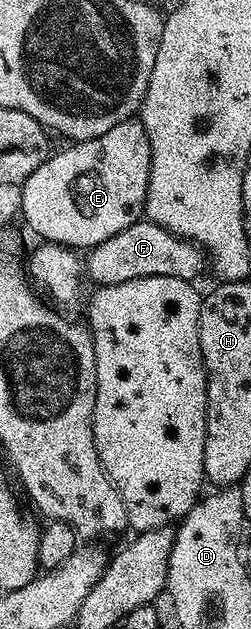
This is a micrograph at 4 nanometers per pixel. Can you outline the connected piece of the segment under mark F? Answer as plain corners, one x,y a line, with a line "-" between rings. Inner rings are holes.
150,220
129,224
129,228
117,232
117,236
109,236
109,240
90,247
86,254
85,274
90,281
91,278
95,281
96,287
125,284
129,280
149,276
173,276
194,281
207,268
206,253
198,243
179,238

